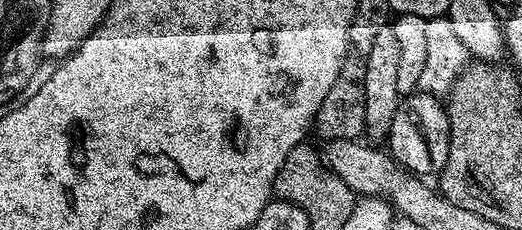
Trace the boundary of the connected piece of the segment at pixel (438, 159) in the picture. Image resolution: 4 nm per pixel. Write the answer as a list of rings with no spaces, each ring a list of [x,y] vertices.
[[[424,92],[404,95],[395,112],[395,120],[391,120],[387,150],[411,174],[440,175],[443,164],[447,164],[449,151],[449,111],[443,105],[442,99],[436,94]]]

